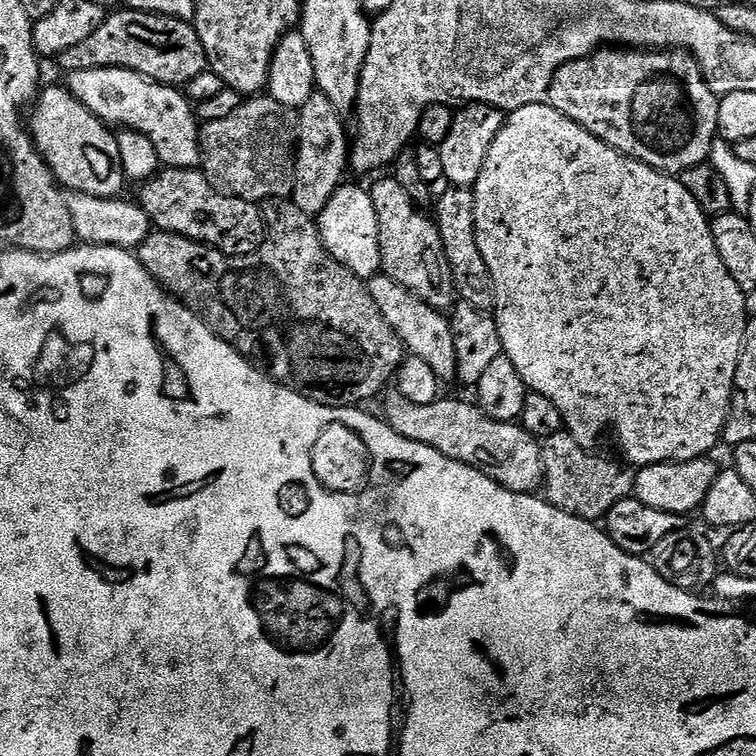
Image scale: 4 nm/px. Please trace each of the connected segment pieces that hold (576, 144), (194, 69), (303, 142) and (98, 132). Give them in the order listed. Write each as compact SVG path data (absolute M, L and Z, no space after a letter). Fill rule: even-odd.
M541 102L530 106L522 106L518 110L507 113L502 130L498 130L498 138L494 138L494 146L490 146L490 154L486 154L486 166L482 166L482 174L478 174L478 182L474 191L476 194L474 218L476 219L478 250L482 250L482 258L486 258L486 270L490 270L492 291L496 294L494 315L498 326L498 334L502 338L503 355L508 356L510 362L514 362L514 370L518 370L518 374L522 374L524 384L528 389L538 394L546 394L546 398L550 398L550 402L554 402L554 406L558 406L558 410L564 419L564 428L578 442L578 446L589 450L595 449L597 447L595 444L599 442L600 435L607 428L613 428L616 431L617 438L620 439L620 448L624 451L625 458L623 457L623 459L637 469L645 468L651 464L698 460L712 454L712 451L716 448L716 443L718 445L721 443L724 434L724 423L728 417L728 407L732 401L732 391L734 390L734 378L738 370L738 358L748 335L750 315L745 300L746 293L738 286L738 282L734 282L734 278L730 278L730 270L726 270L726 265L723 264L722 258L718 254L718 246L712 233L710 217L707 212L702 211L698 202L694 202L694 198L690 198L686 186L682 186L675 175L659 172L656 168L651 168L649 164L643 164L634 158L622 155L606 142L594 138L594 134L590 134L582 126L578 126L578 122L566 118L566 114L554 110L551 104Z
M116 10L105 15L102 26L78 46L58 57L65 73L95 68L125 68L157 80L159 84L187 86L190 78L209 71L208 55L198 38L195 27L187 20L159 16L149 12ZM113 15L113 16L112 16Z
M316 91L310 94L310 98L298 110L298 139L295 146L296 154L296 185L292 191L290 199L296 203L298 210L302 210L306 215L313 218L319 217L320 211L330 202L330 198L336 193L336 189L345 183L347 173L350 168L350 132L344 129L345 120L342 113L334 110L330 103L330 98L326 94Z
M45 87L30 108L26 127L40 157L56 176L56 183L69 193L81 192L94 198L111 200L126 187L122 158L118 154L116 132L99 120L82 102L75 100L67 87ZM32 112L32 116L31 116ZM68 187L68 188L67 188Z

